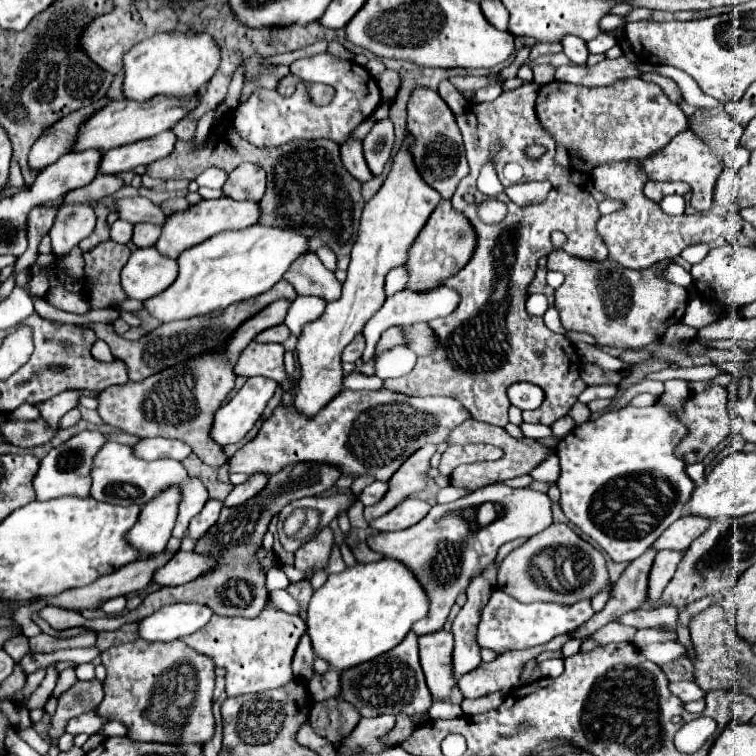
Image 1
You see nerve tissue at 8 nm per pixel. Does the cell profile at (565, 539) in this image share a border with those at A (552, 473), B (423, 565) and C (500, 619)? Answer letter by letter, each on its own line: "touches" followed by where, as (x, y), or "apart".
A: apart
B: touches (540, 531)
C: touches (533, 601)

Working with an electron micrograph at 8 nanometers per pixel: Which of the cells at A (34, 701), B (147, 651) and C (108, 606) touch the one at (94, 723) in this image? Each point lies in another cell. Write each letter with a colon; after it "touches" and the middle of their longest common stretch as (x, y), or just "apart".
A: apart
B: touches (103, 714)
C: apart

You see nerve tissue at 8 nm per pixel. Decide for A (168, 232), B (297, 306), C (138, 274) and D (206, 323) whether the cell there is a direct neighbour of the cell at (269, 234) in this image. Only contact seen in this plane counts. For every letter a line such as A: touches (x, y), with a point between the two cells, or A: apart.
A: touches (215, 234)
B: apart
C: touches (168, 285)
D: touches (224, 307)

